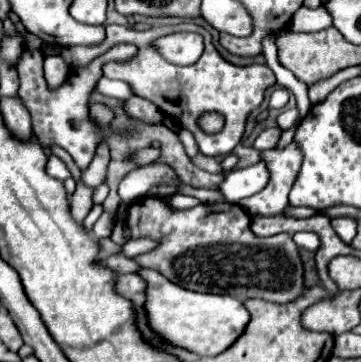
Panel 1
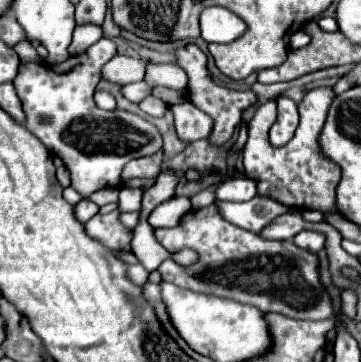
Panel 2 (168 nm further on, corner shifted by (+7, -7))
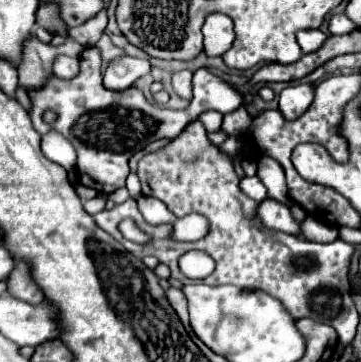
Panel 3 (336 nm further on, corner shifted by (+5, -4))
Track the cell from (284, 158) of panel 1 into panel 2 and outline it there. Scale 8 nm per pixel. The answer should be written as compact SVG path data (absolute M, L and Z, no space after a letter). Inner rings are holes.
M315 88L307 92L307 96L299 104L299 126L295 136L281 148L273 148L267 140L269 128L275 124L275 102L269 100L255 112L253 120L249 120L249 138L243 148L243 164L245 174L255 178L257 194L263 198L277 200L289 208L307 208L319 212L337 212L335 208L335 186L339 180L339 168L331 160L325 160L317 148L317 136L323 128L329 104L333 100L331 88Z

